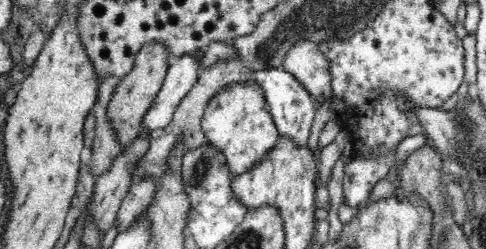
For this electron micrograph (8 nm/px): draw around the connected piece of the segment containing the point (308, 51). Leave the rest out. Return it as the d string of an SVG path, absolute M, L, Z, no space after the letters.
M312 41L296 43L278 67L292 74L314 101L324 102L331 97L329 61Z

